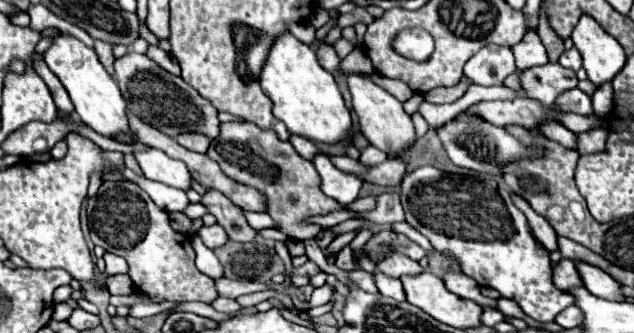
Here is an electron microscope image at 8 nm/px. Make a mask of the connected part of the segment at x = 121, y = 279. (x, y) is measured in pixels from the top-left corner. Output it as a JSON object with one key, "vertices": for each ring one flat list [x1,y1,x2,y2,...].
{"vertices":[[113,275,105,279,107,289,111,295,131,295,135,291,133,283,129,279,125,279,125,275]]}

